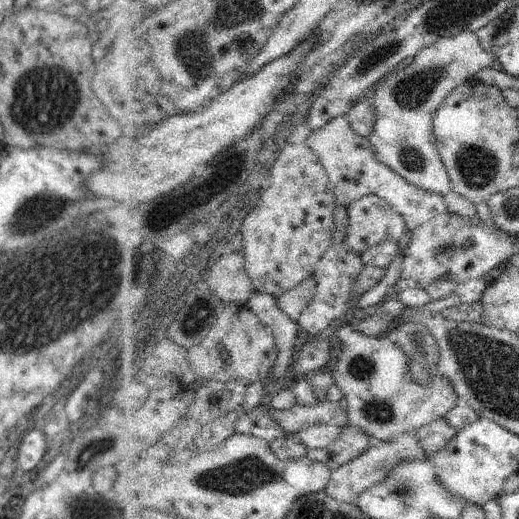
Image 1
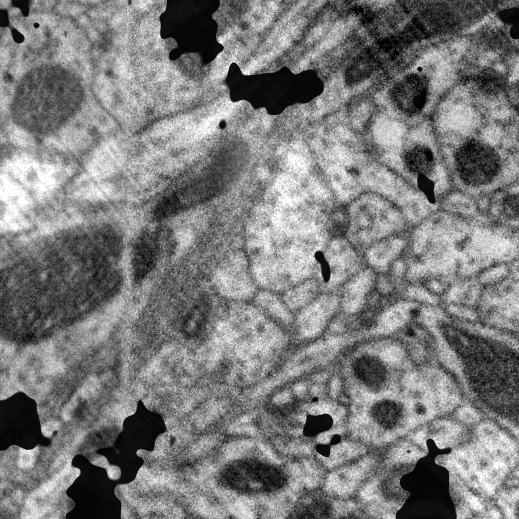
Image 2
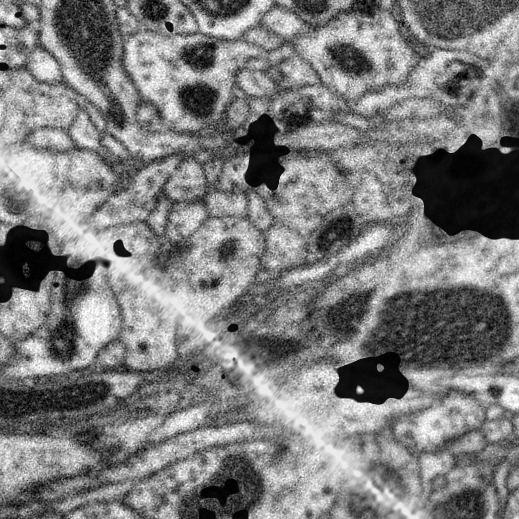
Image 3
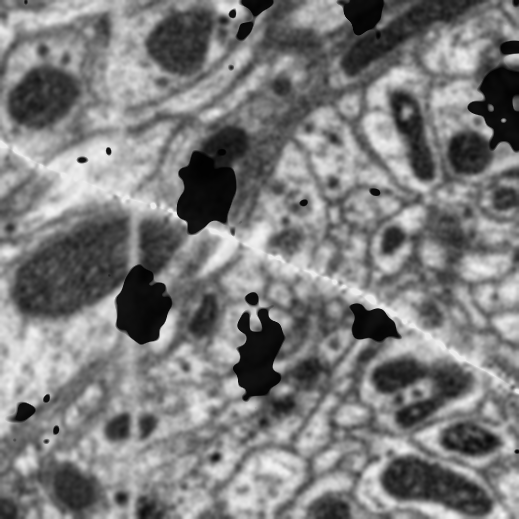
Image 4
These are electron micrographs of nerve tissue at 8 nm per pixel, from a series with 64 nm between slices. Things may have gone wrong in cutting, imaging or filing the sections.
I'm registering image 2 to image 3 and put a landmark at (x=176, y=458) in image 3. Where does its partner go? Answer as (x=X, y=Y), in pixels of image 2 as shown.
(x=254, y=47)

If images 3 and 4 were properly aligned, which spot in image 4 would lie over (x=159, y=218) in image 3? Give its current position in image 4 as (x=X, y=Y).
(x=353, y=247)

